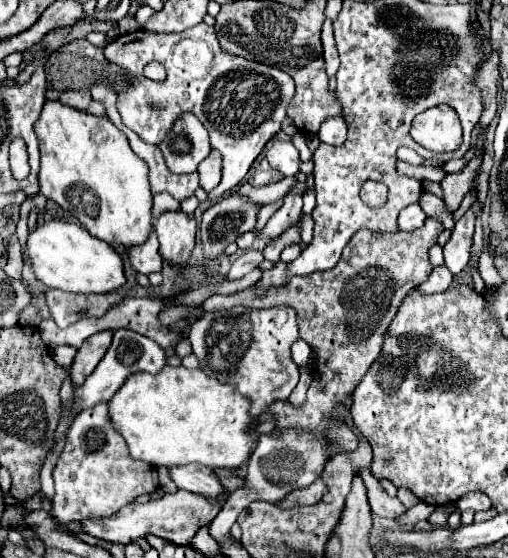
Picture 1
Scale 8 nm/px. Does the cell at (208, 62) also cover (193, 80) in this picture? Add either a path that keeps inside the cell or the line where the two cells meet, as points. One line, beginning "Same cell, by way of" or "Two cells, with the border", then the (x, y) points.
Same cell, by way of (199, 69)

